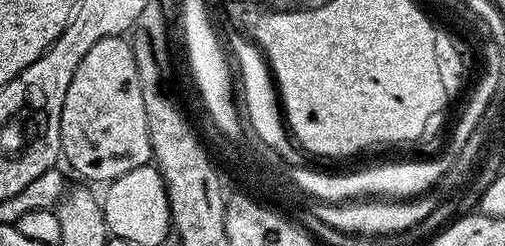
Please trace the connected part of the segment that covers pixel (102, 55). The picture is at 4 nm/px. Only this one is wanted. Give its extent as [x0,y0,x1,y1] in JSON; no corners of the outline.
[60,37,153,184]

